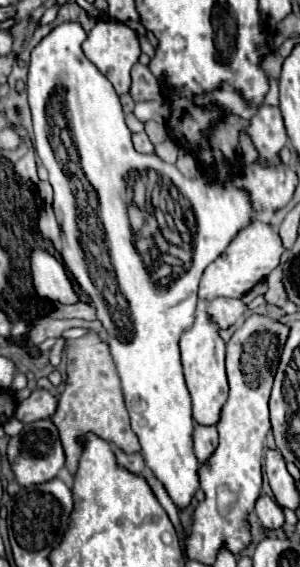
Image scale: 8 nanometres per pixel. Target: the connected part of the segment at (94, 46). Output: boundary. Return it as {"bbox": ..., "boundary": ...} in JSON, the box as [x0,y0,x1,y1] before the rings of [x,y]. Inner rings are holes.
{"bbox":[83,20,141,94],"boundary":[[[99,20],[89,32],[87,40],[83,42],[83,52],[99,68],[99,72],[113,84],[117,94],[127,94],[129,84],[131,84],[129,70],[139,60],[139,54],[141,54],[139,36],[133,28],[129,28],[127,24],[119,20]]]}

